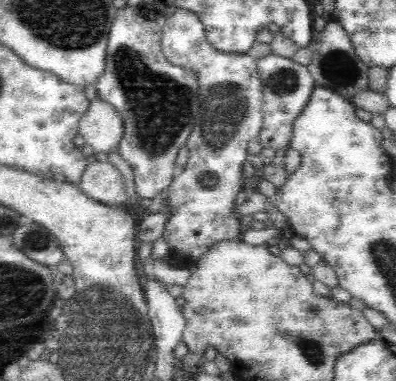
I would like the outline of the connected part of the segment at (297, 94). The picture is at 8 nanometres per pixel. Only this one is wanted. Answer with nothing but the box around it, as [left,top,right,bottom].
[257,52,315,150]

